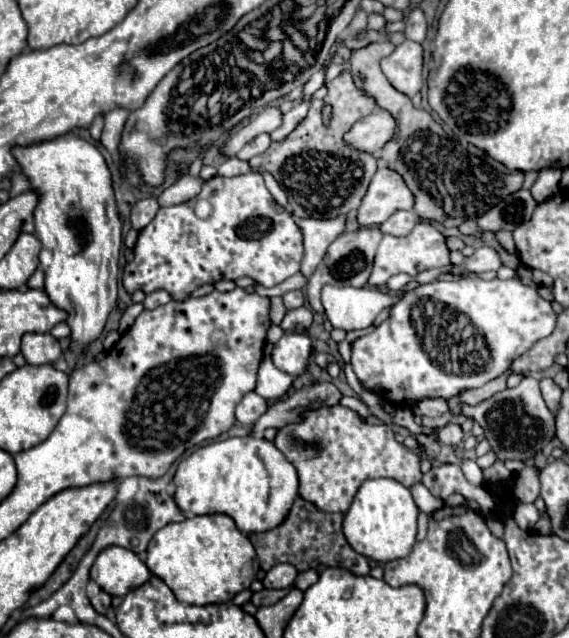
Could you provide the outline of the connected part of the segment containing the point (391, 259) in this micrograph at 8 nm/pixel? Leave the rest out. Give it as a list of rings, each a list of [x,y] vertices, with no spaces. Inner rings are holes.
[[[419,222],[409,236],[403,236],[403,238],[389,236],[389,234],[383,236],[383,240],[377,248],[373,274],[369,278],[369,284],[383,288],[385,282],[395,274],[405,272],[405,274],[415,276],[427,268],[443,268],[447,264],[451,264],[451,262],[449,262],[449,248],[445,244],[445,236],[441,232],[437,232],[429,222]]]

